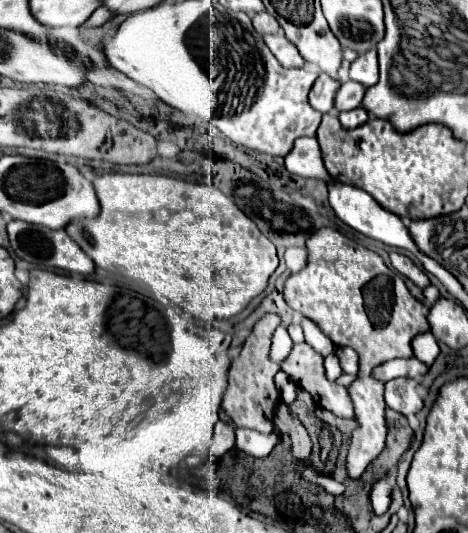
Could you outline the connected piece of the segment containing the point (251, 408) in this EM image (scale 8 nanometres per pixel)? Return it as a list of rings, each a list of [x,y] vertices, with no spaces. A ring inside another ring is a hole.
[[[266,314],[262,316],[250,336],[246,338],[238,358],[232,360],[230,372],[228,372],[228,388],[224,392],[222,398],[222,410],[226,412],[226,416],[230,418],[228,422],[218,422],[214,428],[214,442],[210,444],[210,454],[212,456],[222,456],[228,450],[232,450],[234,444],[234,430],[236,428],[252,428],[258,430],[262,434],[270,434],[274,430],[272,418],[274,418],[274,410],[278,406],[278,392],[274,386],[274,374],[278,372],[278,364],[270,362],[268,358],[268,350],[270,350],[270,338],[272,332],[276,330],[276,326],[280,326],[280,316],[278,314]]]

